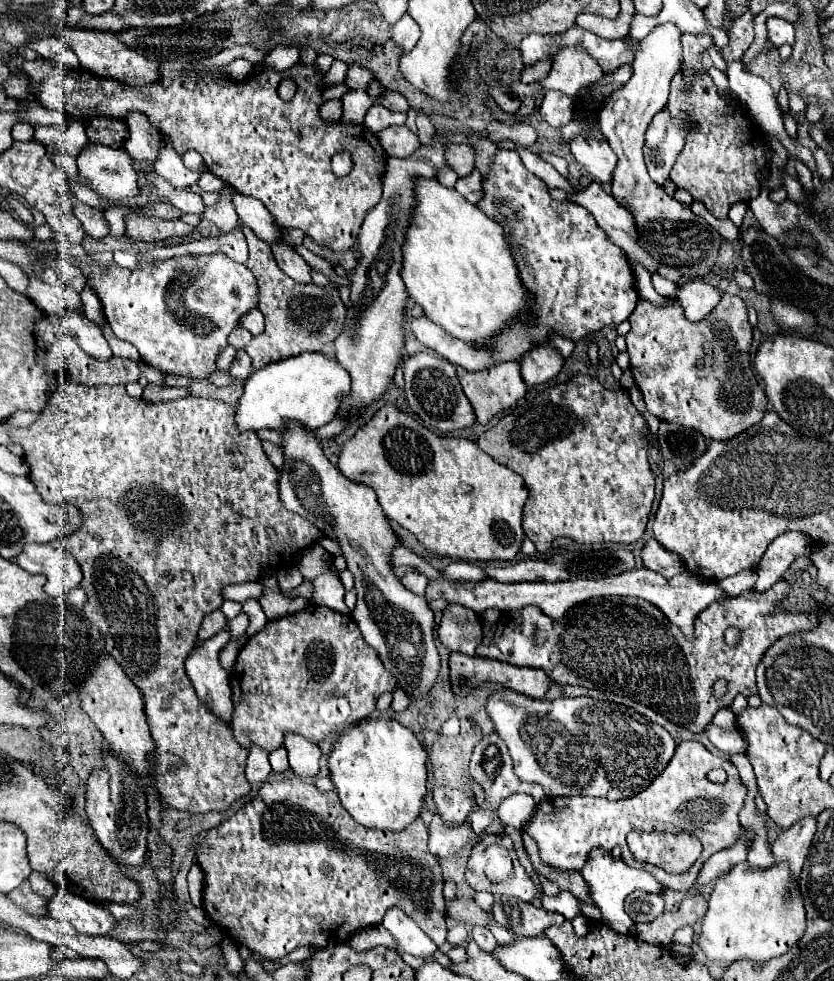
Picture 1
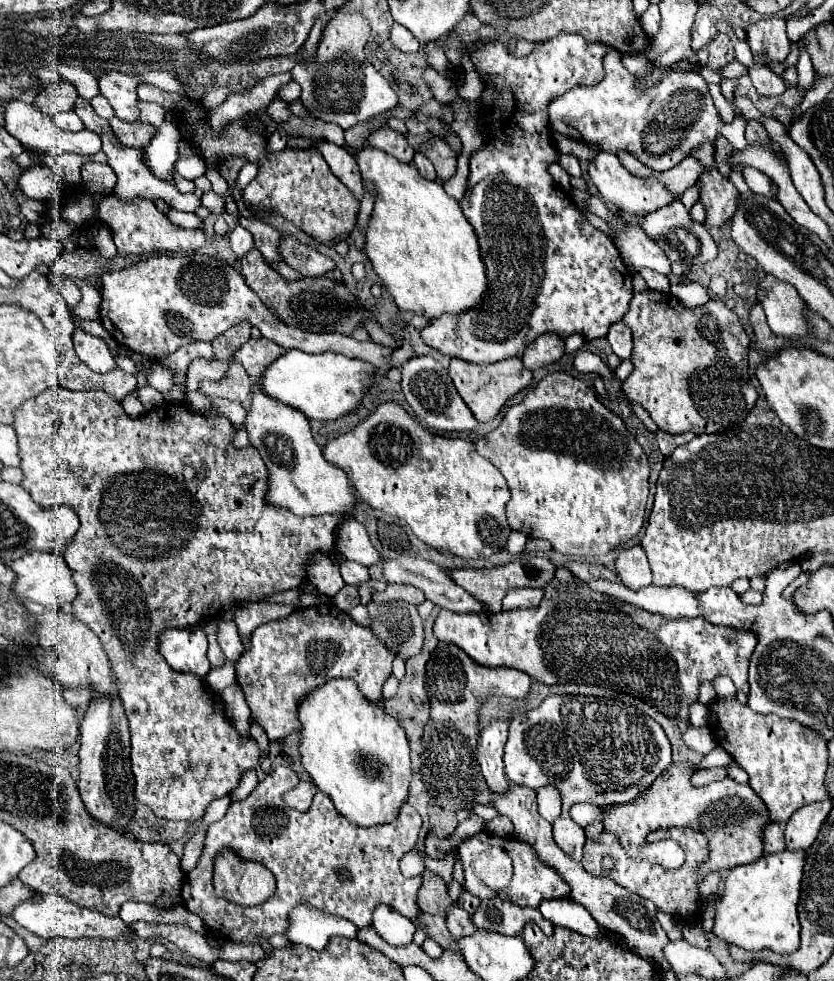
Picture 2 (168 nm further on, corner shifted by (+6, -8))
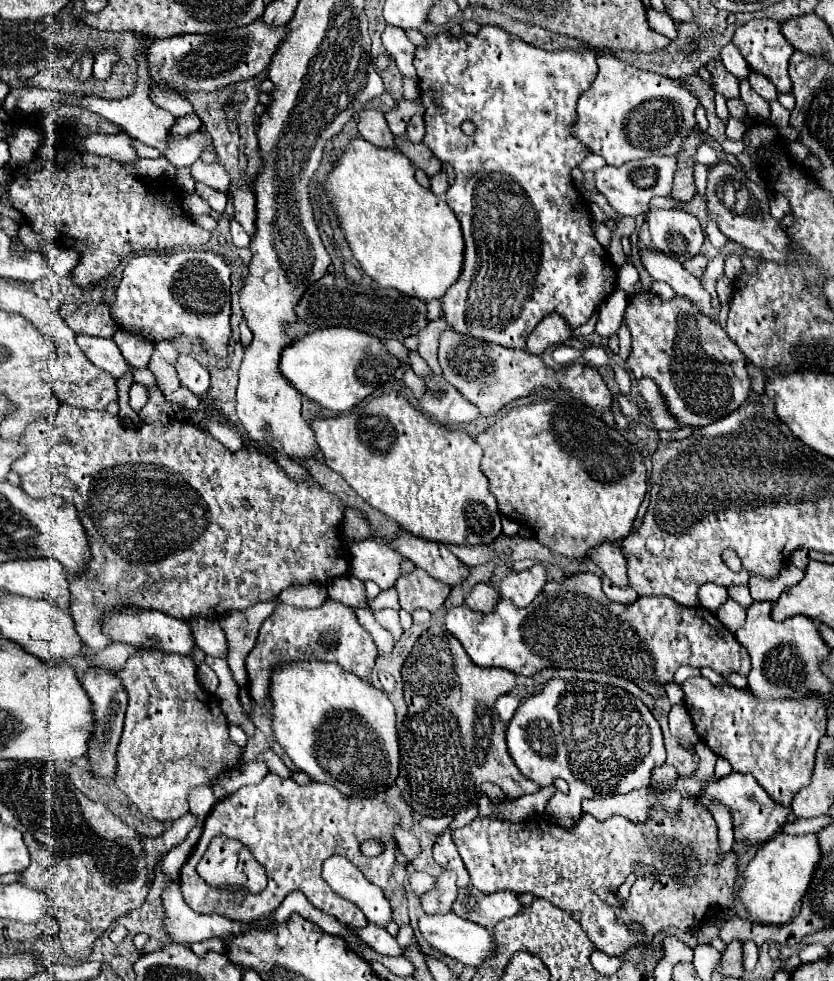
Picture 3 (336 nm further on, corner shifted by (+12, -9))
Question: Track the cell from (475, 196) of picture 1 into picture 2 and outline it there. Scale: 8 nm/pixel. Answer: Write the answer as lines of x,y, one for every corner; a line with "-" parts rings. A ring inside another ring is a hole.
462,149
462,155
458,157
458,169
456,169
454,177
450,177
450,181
442,183
444,191
452,199
456,199
456,201
460,201
464,197
464,191
466,191
466,183
468,183
468,159
470,159
470,155
472,155
470,149

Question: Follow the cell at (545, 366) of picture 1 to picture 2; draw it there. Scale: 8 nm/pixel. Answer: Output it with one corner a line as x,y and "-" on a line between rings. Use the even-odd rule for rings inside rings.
540,335
530,347
526,347
522,355
522,363
526,369
536,371
548,363
558,361
564,355
564,339
558,339
558,335

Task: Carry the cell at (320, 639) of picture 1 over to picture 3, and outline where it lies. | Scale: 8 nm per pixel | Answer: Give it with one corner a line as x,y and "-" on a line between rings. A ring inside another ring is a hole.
328,600
316,610
298,610
286,604
280,604
272,616
268,616
258,632
256,646
246,658
248,670
248,692
258,704
270,702
270,680
272,672
282,664
304,662
304,660
320,660
320,662
336,662
344,670
356,674
360,680
370,680
372,668
376,664
376,644
368,630
364,630
354,610
336,602

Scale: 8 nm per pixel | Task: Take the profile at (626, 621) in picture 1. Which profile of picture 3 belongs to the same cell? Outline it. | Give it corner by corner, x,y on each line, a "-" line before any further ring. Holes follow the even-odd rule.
578,572
562,582
546,582
544,590
536,600
526,608
516,608
510,600
500,598
492,614
480,614
468,606
450,608
446,612
444,628
454,634
470,660
476,666
484,668
506,668
514,674
534,676
544,668
574,668
574,670
592,670
606,672
612,676
622,676
634,682
638,688
648,692
654,698
666,696
664,686
674,680
674,672
688,664
694,668
712,666
718,674
740,674
748,676
750,656
738,644
734,634
726,630
712,612
706,608
686,608
676,604
672,598
638,598
634,604
618,604
608,600
600,588
600,578
590,572

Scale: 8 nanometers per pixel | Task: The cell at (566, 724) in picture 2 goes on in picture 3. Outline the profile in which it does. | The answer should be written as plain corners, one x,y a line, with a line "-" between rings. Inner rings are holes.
550,680
540,694
530,696
518,706
506,730
506,744
510,758
524,778
540,786
548,786
554,778
562,778
568,782
570,796
576,796
576,800
596,798
602,790
612,794
626,794
634,788
644,788
650,784
652,768
666,762
660,724
642,704
642,700
620,688
596,682

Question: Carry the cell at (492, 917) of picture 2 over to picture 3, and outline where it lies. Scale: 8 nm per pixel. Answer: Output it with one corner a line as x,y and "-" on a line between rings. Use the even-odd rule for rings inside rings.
468,886
458,890
458,898
454,904
454,914
474,924
480,924
492,930
502,918
522,914
524,906
514,892
496,892
496,894
482,894
480,890

